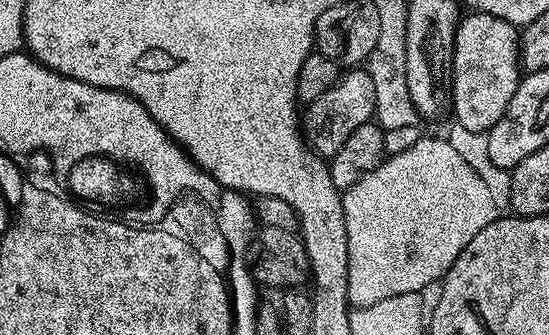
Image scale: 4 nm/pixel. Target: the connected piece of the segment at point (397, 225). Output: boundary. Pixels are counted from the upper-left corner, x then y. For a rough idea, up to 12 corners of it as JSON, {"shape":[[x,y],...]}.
{"shape":[[443,136],[342,198],[354,309],[422,293],[499,216]]}

